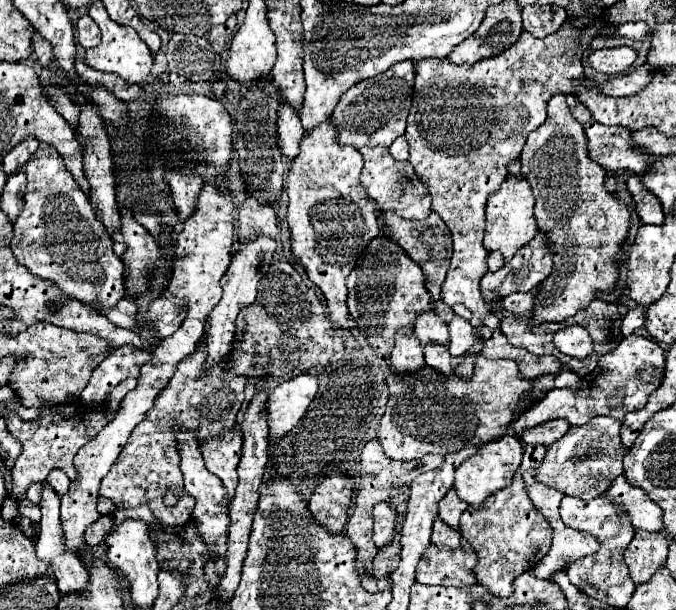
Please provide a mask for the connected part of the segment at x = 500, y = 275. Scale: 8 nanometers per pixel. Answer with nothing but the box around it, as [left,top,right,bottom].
[481,234,553,304]

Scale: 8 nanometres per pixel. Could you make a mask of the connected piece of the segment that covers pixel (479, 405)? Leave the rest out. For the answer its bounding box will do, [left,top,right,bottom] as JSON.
[379,354,531,460]

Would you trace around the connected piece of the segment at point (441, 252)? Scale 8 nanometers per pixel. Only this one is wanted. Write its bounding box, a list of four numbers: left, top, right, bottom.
[383,212,453,300]

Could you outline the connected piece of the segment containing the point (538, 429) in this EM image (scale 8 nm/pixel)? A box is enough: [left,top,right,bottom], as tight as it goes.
[521,420,571,446]

